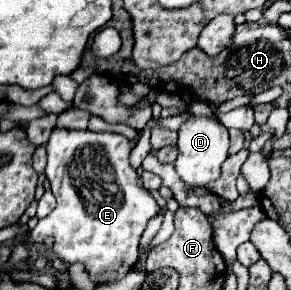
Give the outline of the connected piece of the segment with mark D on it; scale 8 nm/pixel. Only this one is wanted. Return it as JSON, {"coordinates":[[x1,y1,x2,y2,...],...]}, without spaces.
{"coordinates":[[189,117,179,129,179,155,175,159,175,169,187,189,205,189,209,181,219,179,221,165,227,159,229,133,217,121,209,117]]}

